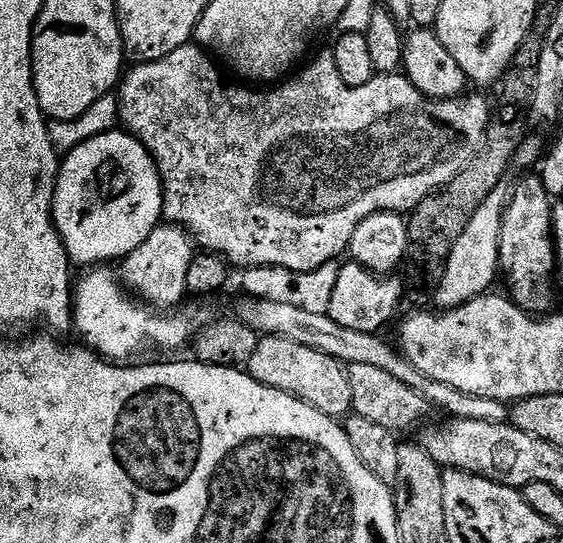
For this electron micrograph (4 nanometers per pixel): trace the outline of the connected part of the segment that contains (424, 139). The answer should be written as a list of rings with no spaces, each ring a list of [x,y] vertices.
[[[189,42],[168,53],[168,57],[160,57],[151,63],[138,63],[131,71],[129,68],[117,88],[121,126],[137,137],[154,158],[161,179],[162,213],[165,222],[183,227],[203,252],[221,255],[227,264],[235,268],[279,267],[293,271],[311,271],[325,263],[335,262],[339,258],[337,255],[341,251],[343,254],[349,248],[352,233],[356,233],[356,225],[360,225],[360,221],[372,217],[377,211],[413,211],[420,205],[420,201],[424,201],[424,197],[434,195],[448,181],[452,181],[452,177],[456,177],[456,173],[460,173],[460,169],[464,169],[468,161],[472,161],[476,149],[480,149],[486,136],[492,106],[490,107],[489,101],[482,95],[466,93],[457,99],[430,99],[420,89],[416,89],[416,85],[406,80],[405,74],[402,73],[375,74],[374,79],[368,81],[368,85],[349,87],[344,85],[344,81],[340,81],[333,50],[326,49],[312,59],[289,77],[265,89],[255,89],[250,85],[233,87],[222,80],[222,75],[218,72],[219,64],[203,48]]]

